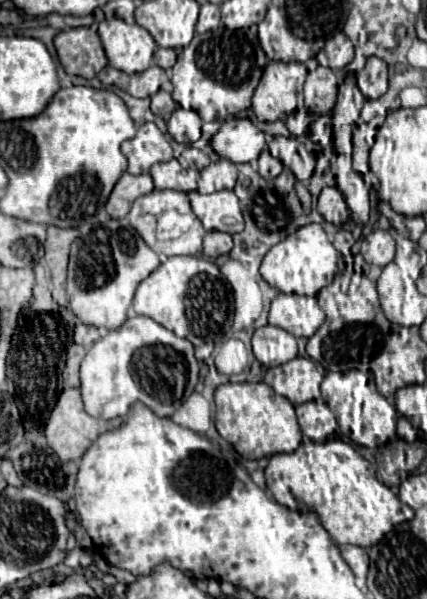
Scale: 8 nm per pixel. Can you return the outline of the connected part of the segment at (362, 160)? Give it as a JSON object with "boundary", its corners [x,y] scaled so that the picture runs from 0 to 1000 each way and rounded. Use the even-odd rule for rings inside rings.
{"boundary":[[[838,214],[834,220],[829,220],[829,230],[824,230],[824,267],[829,267],[829,274],[824,274],[824,280],[838,287],[838,290],[857,290],[867,280],[862,280],[862,254],[867,254],[867,244],[862,244],[862,237],[857,237],[857,230],[852,230],[852,217],[848,214]]]}

